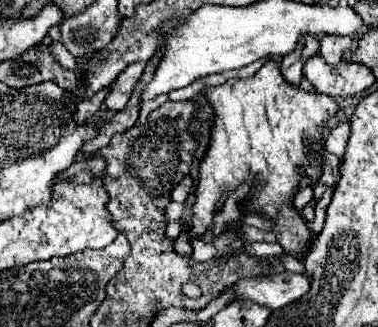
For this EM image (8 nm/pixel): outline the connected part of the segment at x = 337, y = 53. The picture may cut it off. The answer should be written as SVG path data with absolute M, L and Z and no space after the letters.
M319 37L321 49L319 53L329 65L337 65L341 61L341 55L345 49L357 49L359 37Z

